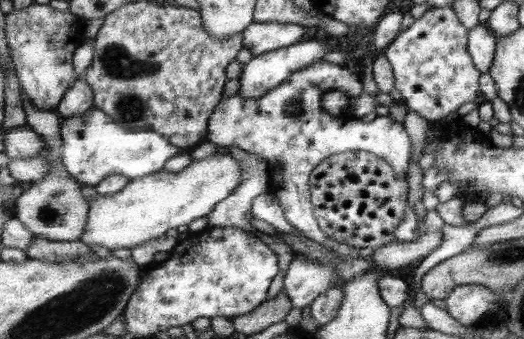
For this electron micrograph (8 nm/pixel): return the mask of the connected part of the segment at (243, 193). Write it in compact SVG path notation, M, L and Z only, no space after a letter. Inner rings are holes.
M235 147L225 148L224 151L241 164L243 171L237 187L206 215L206 227L238 227L254 235L256 228L249 223L246 213L257 194L270 190L269 166L264 160L259 161L255 154L245 154Z

